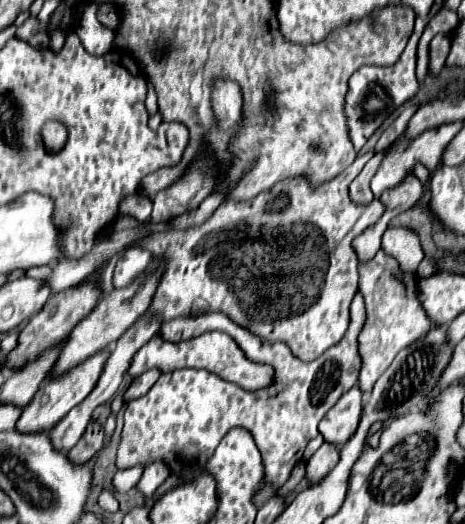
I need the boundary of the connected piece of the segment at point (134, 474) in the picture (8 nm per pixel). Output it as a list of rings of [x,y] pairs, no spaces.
[[[138,464],[138,466],[132,466],[132,468],[126,468],[126,470],[118,470],[116,476],[114,476],[114,488],[118,492],[128,492],[130,488],[134,488],[140,480],[144,472],[144,464]]]

